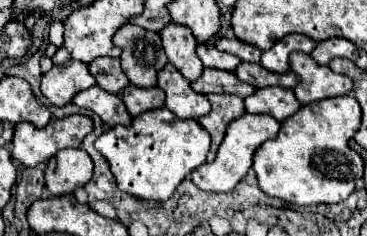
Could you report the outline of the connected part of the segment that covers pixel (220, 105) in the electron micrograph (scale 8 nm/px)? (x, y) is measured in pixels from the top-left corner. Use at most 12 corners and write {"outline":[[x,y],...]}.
{"outline":[[210,94],[212,110],[198,122],[212,136],[208,162],[226,126],[242,116],[244,100],[234,94]]}

